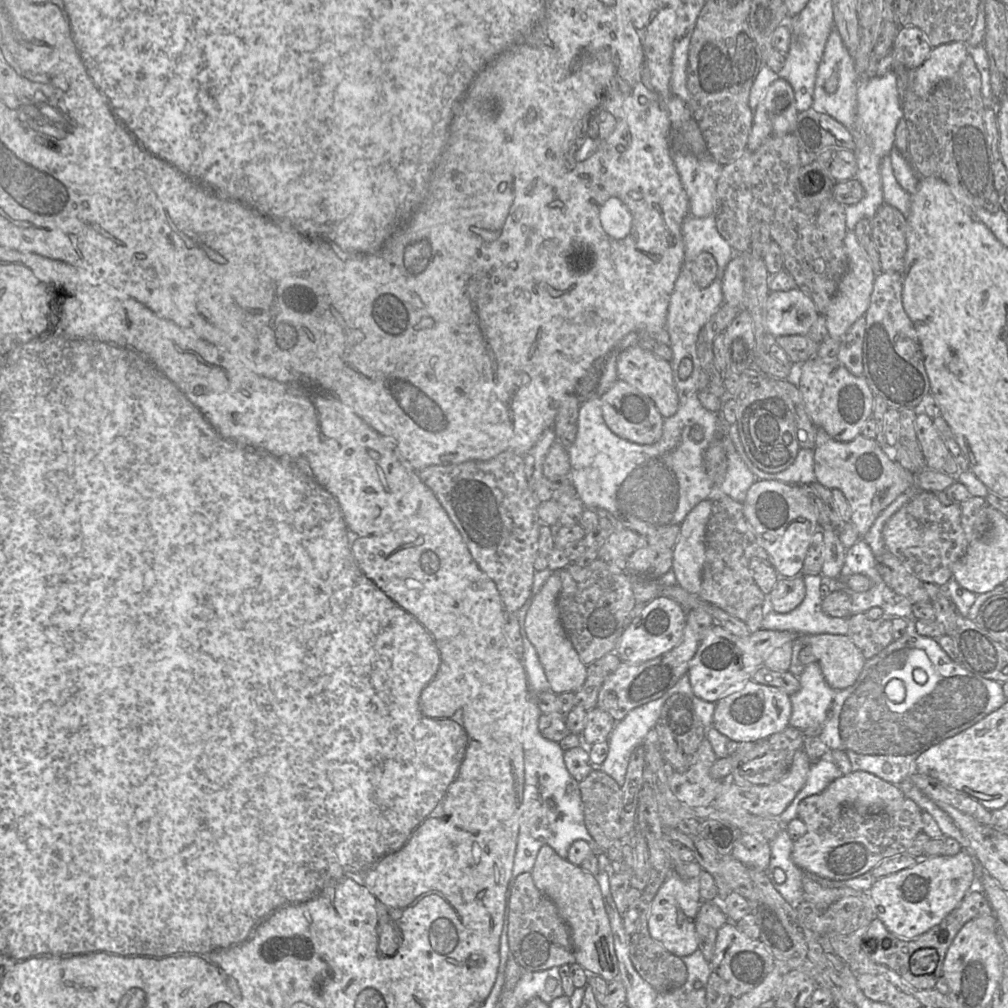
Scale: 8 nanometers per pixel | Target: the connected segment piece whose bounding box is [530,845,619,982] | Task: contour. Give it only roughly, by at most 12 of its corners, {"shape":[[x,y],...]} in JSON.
{"shape":[[540,848],[530,872],[557,907],[577,962],[619,979],[596,878]]}

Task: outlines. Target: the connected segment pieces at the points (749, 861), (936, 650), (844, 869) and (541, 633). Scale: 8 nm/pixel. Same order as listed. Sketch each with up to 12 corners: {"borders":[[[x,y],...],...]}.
{"borders":[[[743,834],[731,856],[748,868],[766,871],[770,843]],[[916,631],[833,689],[798,675],[789,726],[821,726],[892,784],[1006,701]],[[804,798],[792,860],[845,881],[906,853],[922,809]],[[553,572],[532,601],[525,633],[555,694],[587,677],[560,621]]]}

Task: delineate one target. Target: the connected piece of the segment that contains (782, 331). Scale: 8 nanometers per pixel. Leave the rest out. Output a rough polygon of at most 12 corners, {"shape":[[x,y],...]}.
{"shape":[[798,287],[770,291],[766,331],[807,335],[819,315]]}

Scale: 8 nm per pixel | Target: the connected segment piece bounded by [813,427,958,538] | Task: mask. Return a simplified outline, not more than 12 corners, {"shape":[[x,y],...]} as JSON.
{"shape":[[817,427],[816,481],[838,489],[861,538],[908,489],[957,480],[912,473],[875,439]]}

